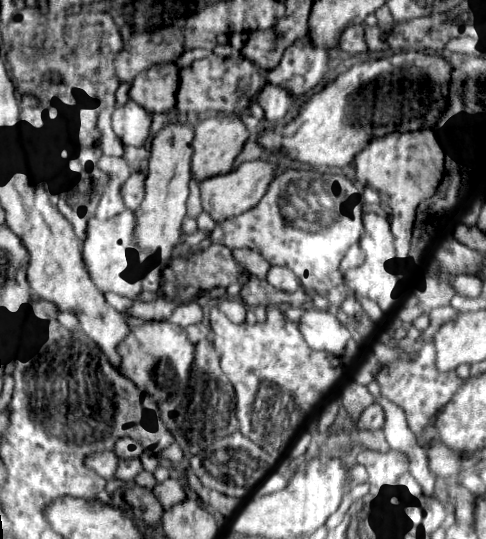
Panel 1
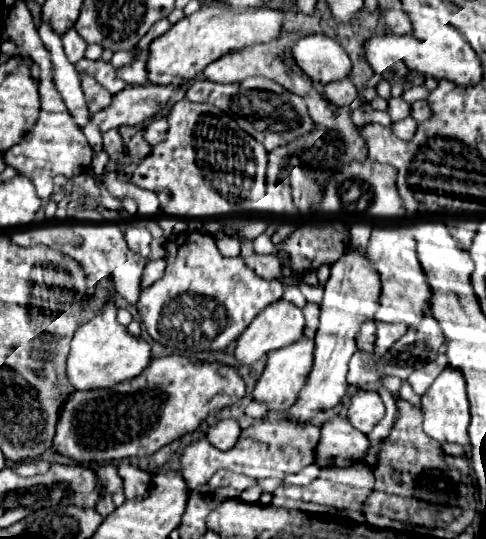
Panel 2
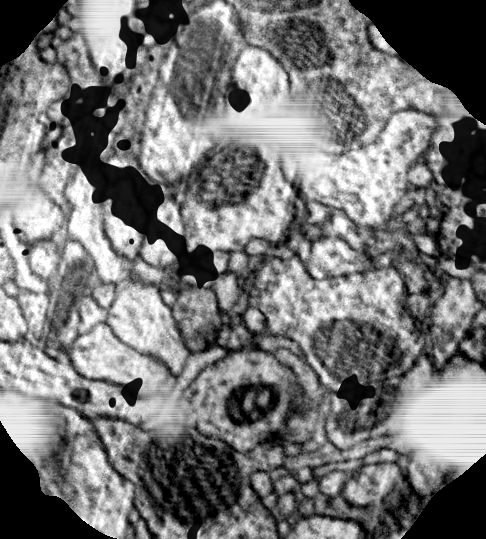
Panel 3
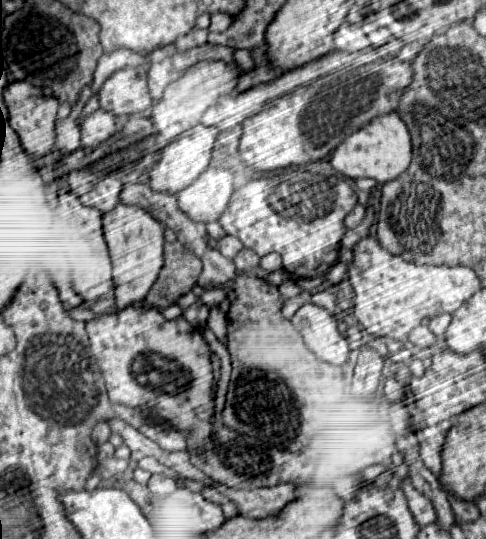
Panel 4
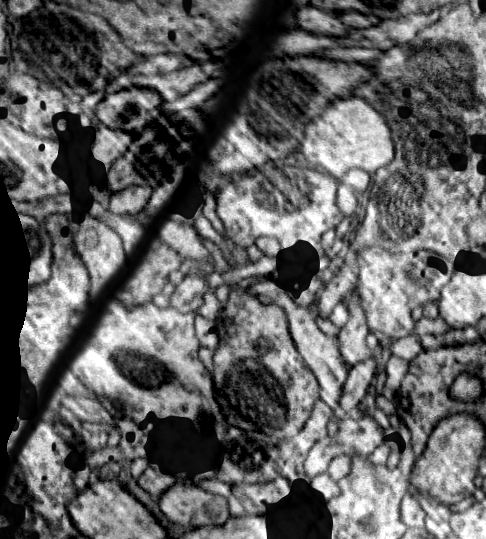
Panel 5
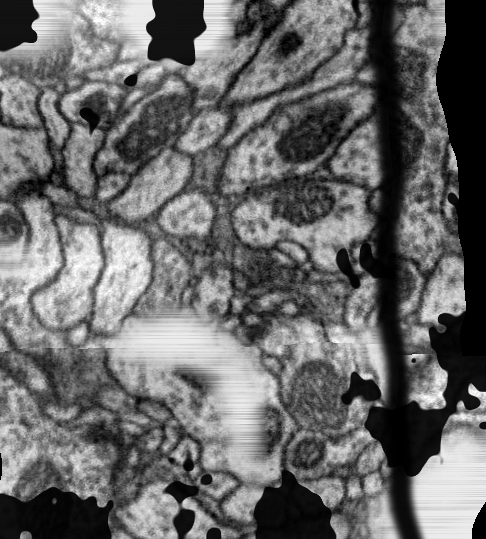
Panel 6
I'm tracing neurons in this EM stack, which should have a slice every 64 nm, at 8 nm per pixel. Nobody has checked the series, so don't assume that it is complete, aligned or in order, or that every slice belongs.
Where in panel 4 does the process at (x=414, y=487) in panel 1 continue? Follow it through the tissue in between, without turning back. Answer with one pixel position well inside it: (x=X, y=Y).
(x=421, y=507)

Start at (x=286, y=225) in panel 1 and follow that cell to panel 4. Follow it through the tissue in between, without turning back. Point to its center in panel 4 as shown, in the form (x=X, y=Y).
(x=302, y=215)

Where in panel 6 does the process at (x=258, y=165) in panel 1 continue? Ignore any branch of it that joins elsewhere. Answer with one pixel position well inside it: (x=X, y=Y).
(x=191, y=216)

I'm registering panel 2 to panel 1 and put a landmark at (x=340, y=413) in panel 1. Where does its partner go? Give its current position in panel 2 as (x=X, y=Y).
(x=133, y=128)

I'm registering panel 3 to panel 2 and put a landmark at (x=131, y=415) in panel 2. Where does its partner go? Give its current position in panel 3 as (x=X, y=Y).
(x=197, y=70)

